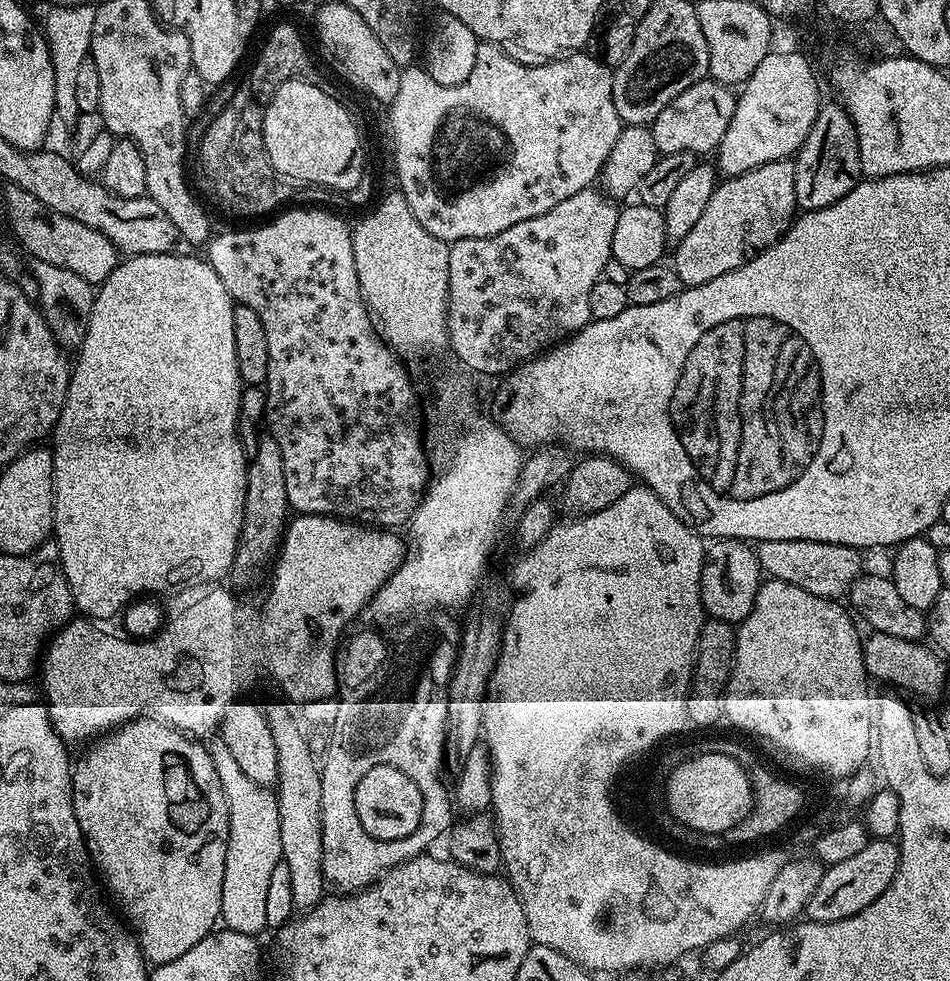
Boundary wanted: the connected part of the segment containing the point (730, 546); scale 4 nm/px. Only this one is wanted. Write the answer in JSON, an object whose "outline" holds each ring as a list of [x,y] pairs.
{"outline":[[[716,538],[707,545],[700,575],[700,597],[705,613],[711,619],[739,626],[750,614],[762,583],[762,560],[742,540]]]}

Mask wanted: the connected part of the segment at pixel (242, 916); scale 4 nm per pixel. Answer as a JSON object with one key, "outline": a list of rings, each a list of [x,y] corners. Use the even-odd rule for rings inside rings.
{"outline":[[[222,742],[211,745],[212,761],[218,770],[218,778],[222,782],[222,790],[226,794],[226,806],[228,807],[228,845],[226,846],[226,866],[222,878],[222,906],[220,915],[222,924],[227,931],[241,932],[247,936],[259,937],[260,931],[268,928],[266,922],[266,890],[270,883],[270,874],[274,866],[282,863],[282,842],[279,838],[272,840],[260,840],[260,792],[261,785],[254,783],[242,770],[238,770],[238,762],[230,755],[230,750]]]}

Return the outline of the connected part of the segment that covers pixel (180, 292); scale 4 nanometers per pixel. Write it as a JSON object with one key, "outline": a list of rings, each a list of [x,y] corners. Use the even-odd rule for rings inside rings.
{"outline":[[[146,254],[146,255],[145,255],[145,256],[130,256],[130,257],[127,257],[127,258],[124,258],[124,259],[121,259],[121,260],[120,260],[120,261],[119,261],[119,263],[117,263],[117,265],[116,265],[116,268],[115,268],[115,269],[114,269],[114,271],[113,271],[113,272],[112,272],[112,273],[110,273],[110,275],[108,275],[108,276],[107,276],[107,278],[106,278],[106,279],[104,279],[104,282],[103,282],[103,284],[101,284],[101,285],[99,285],[99,288],[98,288],[98,291],[97,291],[97,292],[96,292],[96,293],[95,293],[95,300],[94,300],[94,302],[93,302],[93,308],[92,308],[92,313],[91,313],[91,314],[90,314],[90,316],[89,316],[89,324],[88,324],[88,329],[87,329],[87,330],[86,330],[86,334],[85,334],[85,338],[84,338],[84,340],[83,340],[83,342],[82,342],[82,343],[81,343],[81,344],[80,344],[80,346],[79,346],[79,349],[78,349],[78,351],[77,351],[77,352],[76,352],[76,353],[75,353],[75,356],[74,356],[74,363],[73,363],[73,364],[72,364],[72,365],[71,365],[71,368],[70,368],[70,375],[69,375],[69,377],[68,377],[68,393],[67,393],[67,394],[66,394],[66,398],[65,398],[65,399],[64,399],[64,405],[63,405],[63,406],[62,406],[62,410],[61,410],[61,411],[60,411],[60,417],[59,417],[59,418],[58,418],[58,422],[57,422],[57,423],[56,423],[56,426],[55,426],[55,428],[53,428],[53,429],[52,429],[52,431],[51,431],[51,433],[50,433],[50,447],[51,447],[51,450],[52,450],[52,487],[53,487],[53,489],[54,489],[54,499],[53,499],[53,502],[52,502],[52,511],[53,511],[53,514],[52,514],[52,531],[53,531],[53,533],[54,533],[54,543],[55,543],[55,544],[56,544],[56,545],[57,545],[57,546],[58,546],[58,550],[59,550],[59,551],[60,551],[60,565],[62,565],[62,567],[63,567],[63,568],[64,568],[64,573],[65,573],[65,574],[66,574],[66,578],[67,578],[67,579],[68,579],[68,585],[69,585],[69,586],[70,586],[70,590],[71,590],[71,591],[72,591],[72,603],[73,603],[73,605],[75,605],[75,607],[76,607],[76,608],[77,608],[77,609],[79,609],[79,611],[80,611],[80,608],[81,608],[81,610],[82,610],[82,611],[84,611],[84,612],[81,612],[81,613],[83,613],[83,615],[84,615],[84,616],[85,616],[85,617],[88,617],[88,618],[91,618],[91,619],[92,619],[92,620],[93,620],[93,621],[96,621],[96,622],[108,622],[108,621],[104,621],[104,620],[108,620],[108,619],[110,619],[110,618],[111,618],[111,616],[116,616],[116,617],[119,617],[119,616],[120,616],[120,615],[121,615],[121,613],[123,613],[123,612],[124,612],[124,610],[125,610],[125,608],[126,608],[126,607],[127,607],[127,606],[128,606],[128,605],[129,605],[129,604],[131,604],[131,603],[132,603],[132,602],[133,602],[133,601],[135,601],[135,600],[136,600],[136,599],[137,599],[137,598],[140,598],[140,597],[143,597],[143,596],[144,596],[144,595],[145,595],[145,594],[156,594],[156,593],[152,593],[152,592],[160,592],[160,591],[162,591],[162,590],[163,590],[163,588],[172,588],[172,587],[174,587],[174,586],[175,586],[175,584],[184,584],[184,583],[186,583],[186,582],[187,582],[187,580],[216,580],[216,581],[212,581],[212,582],[220,582],[220,581],[223,581],[223,580],[220,580],[220,579],[222,579],[222,578],[223,578],[223,576],[225,576],[225,577],[227,577],[227,576],[228,576],[228,575],[229,575],[229,573],[231,573],[231,571],[232,571],[232,563],[233,563],[233,562],[234,562],[234,554],[235,554],[235,553],[236,553],[236,547],[237,547],[237,546],[238,546],[238,542],[239,542],[239,541],[240,541],[240,531],[241,531],[241,530],[242,530],[242,518],[243,518],[243,517],[244,517],[244,499],[245,499],[245,498],[246,498],[246,482],[247,482],[247,481],[248,481],[248,462],[249,462],[249,457],[247,457],[247,456],[245,456],[245,454],[244,454],[244,447],[243,447],[243,446],[242,446],[242,442],[241,442],[241,441],[240,441],[240,393],[241,393],[241,391],[242,391],[242,381],[241,381],[241,378],[240,378],[240,375],[239,375],[239,374],[238,374],[238,358],[237,358],[237,357],[236,357],[236,355],[235,355],[235,354],[234,354],[234,310],[235,310],[235,309],[236,309],[236,304],[235,304],[235,303],[234,303],[234,301],[233,301],[233,298],[232,298],[232,296],[231,296],[231,295],[230,295],[230,293],[229,293],[229,292],[228,292],[228,291],[227,291],[227,290],[226,290],[226,286],[222,286],[222,278],[218,278],[218,274],[214,274],[214,270],[213,270],[213,269],[212,269],[212,267],[210,267],[210,265],[208,265],[208,262],[207,262],[207,259],[204,259],[204,258],[201,258],[201,257],[200,257],[200,260],[199,260],[199,258],[198,258],[198,257],[196,257],[196,256],[195,256],[195,254],[189,254],[189,255],[186,255],[186,256],[171,256],[171,255],[170,255],[170,254]]]}

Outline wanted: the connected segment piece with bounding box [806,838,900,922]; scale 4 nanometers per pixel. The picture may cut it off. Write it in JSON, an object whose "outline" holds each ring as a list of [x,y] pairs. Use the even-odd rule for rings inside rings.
{"outline":[[[872,838],[861,852],[846,858],[846,862],[827,865],[822,874],[822,882],[818,882],[818,890],[814,890],[808,903],[807,919],[814,922],[838,922],[858,914],[858,910],[866,910],[866,906],[870,906],[874,898],[885,892],[890,882],[894,882],[899,861],[900,849],[895,839]]]}

